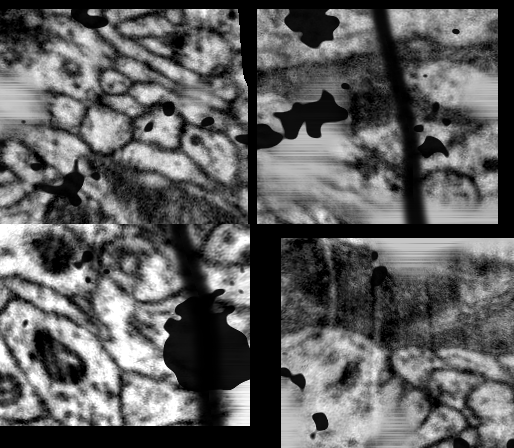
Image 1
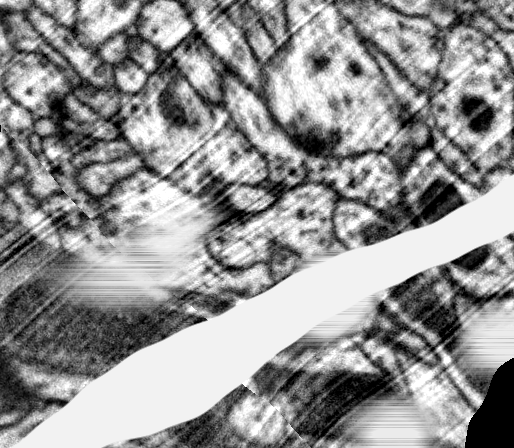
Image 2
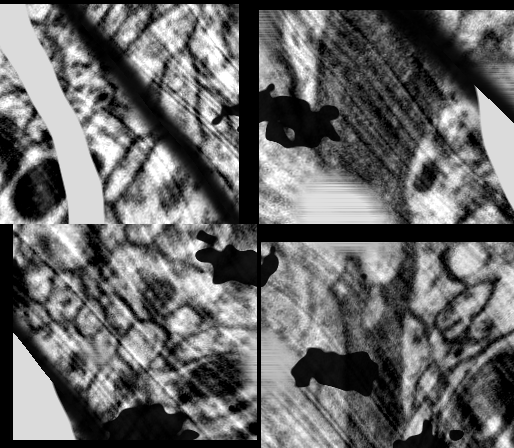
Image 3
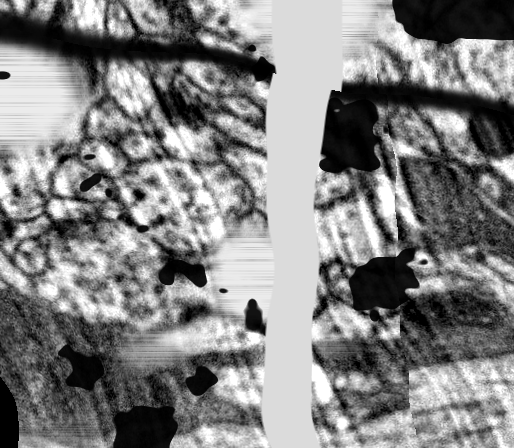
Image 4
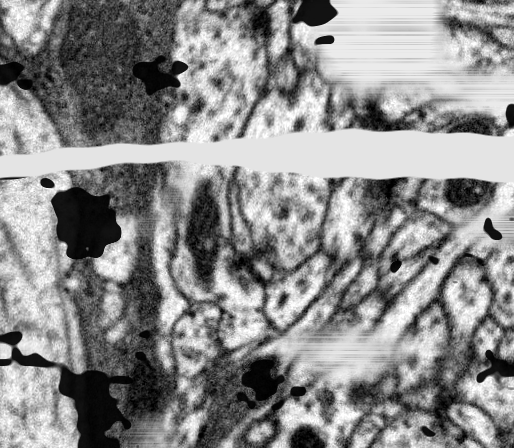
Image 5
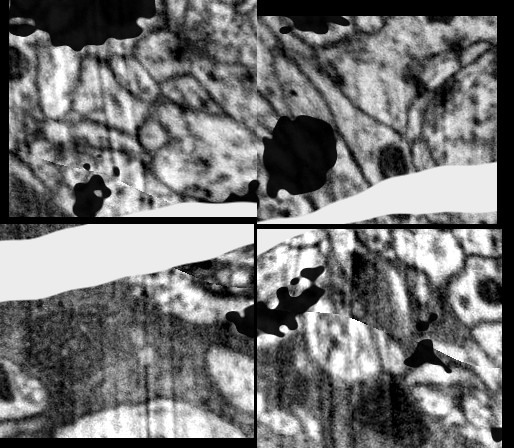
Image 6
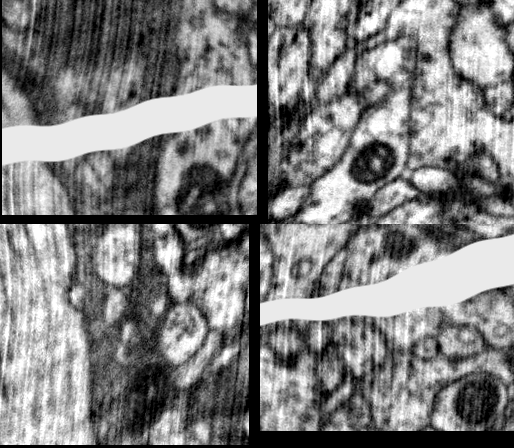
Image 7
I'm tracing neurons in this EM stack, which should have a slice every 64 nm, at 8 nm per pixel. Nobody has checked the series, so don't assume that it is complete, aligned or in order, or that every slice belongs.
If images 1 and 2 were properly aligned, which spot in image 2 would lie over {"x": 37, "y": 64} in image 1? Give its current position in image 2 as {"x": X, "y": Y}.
{"x": 204, "y": 131}

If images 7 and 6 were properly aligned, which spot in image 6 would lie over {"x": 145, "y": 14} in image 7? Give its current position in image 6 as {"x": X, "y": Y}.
{"x": 74, "y": 301}

